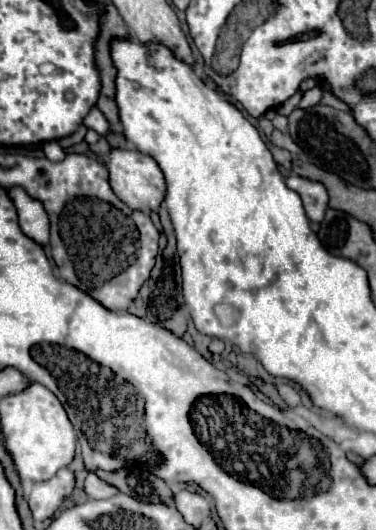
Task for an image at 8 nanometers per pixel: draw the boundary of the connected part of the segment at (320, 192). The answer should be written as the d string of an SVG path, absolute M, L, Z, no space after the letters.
M290 175L286 179L286 185L290 189L294 189L302 203L304 203L304 209L306 209L306 215L310 221L322 221L324 219L324 211L328 209L328 193L324 189L322 183L318 181L308 181L304 177L298 177L298 175Z

